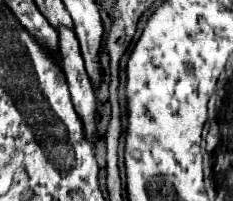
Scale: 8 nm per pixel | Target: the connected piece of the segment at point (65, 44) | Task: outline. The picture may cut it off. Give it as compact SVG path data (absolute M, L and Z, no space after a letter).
M57 26L59 34L59 58L61 68L65 74L65 80L69 84L69 92L73 98L73 104L77 106L77 112L81 118L85 118L85 130L89 130L89 140L93 140L95 134L95 96L93 86L87 76L87 70L83 66L79 42L75 38L75 32L67 26Z

